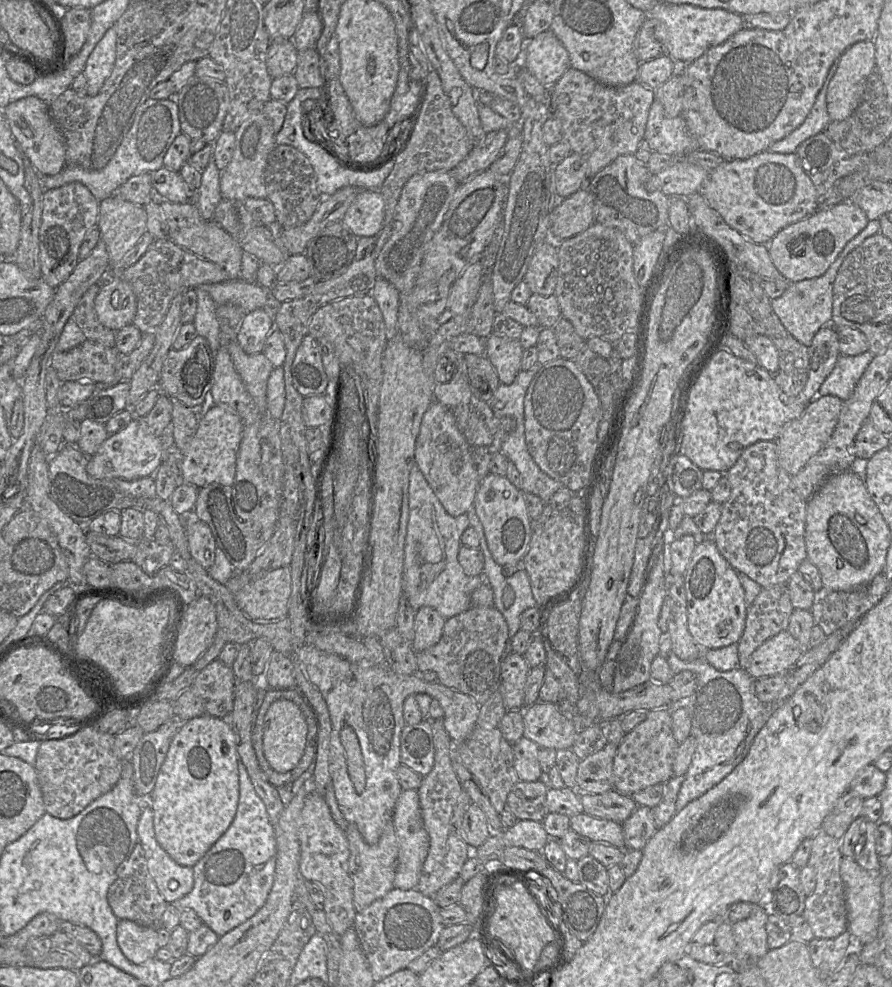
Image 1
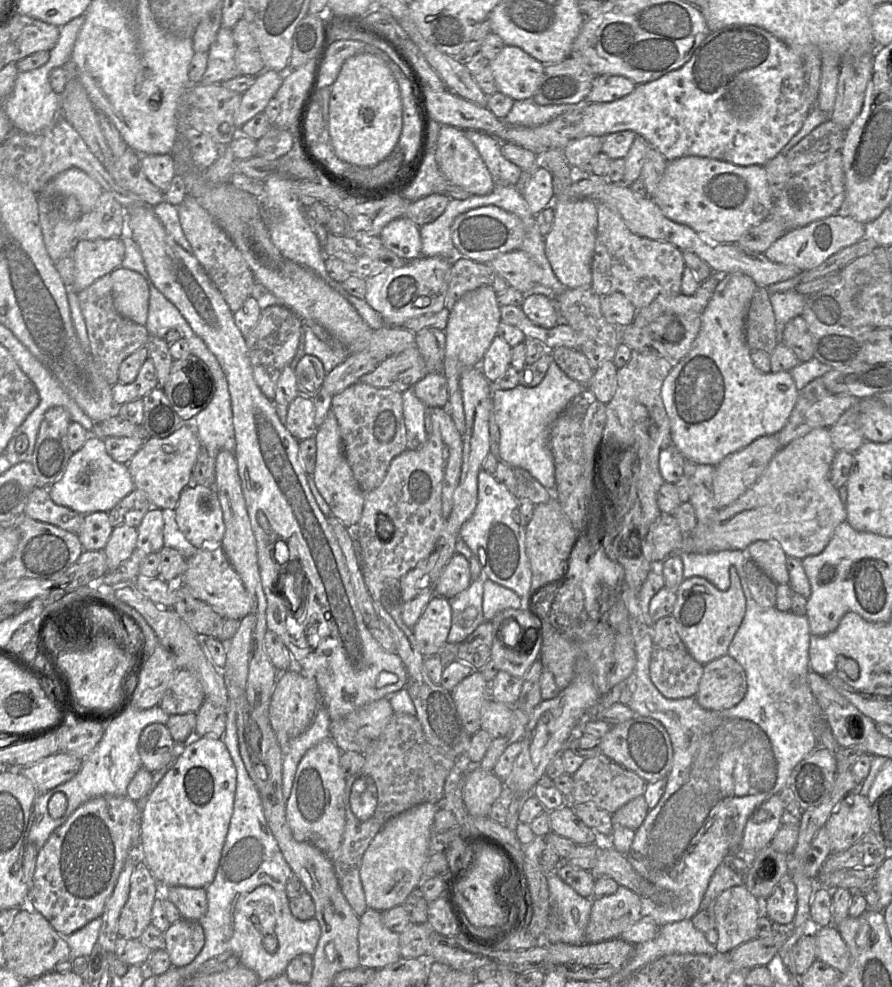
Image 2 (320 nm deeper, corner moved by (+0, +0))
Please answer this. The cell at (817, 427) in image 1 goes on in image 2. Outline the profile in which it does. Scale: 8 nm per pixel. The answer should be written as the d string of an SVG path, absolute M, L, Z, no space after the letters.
M778 433L775 435L763 436L747 447L738 452L726 456L715 467L713 479L714 496L719 510L734 503L748 489L750 489L762 476L772 458L781 450L782 446L778 439Z

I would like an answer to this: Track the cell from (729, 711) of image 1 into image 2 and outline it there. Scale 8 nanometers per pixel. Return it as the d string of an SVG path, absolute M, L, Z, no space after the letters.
M729 550L708 554L683 553L679 555L681 556L681 559L683 561L684 579L689 579L691 577L701 577L708 580L713 586L723 592L728 591L731 586L730 567L735 567L746 599L746 613L737 633L735 634L732 642L730 643L727 654L733 659L735 659L745 670L747 678L747 691L744 698L738 704L729 709L720 711L711 711L704 709L699 705L695 697L668 699L659 692L659 690L655 687L650 678L649 667L652 651L651 633L641 633L641 636L639 636L639 638L635 640L635 690L627 706L631 710L633 710L638 716L653 718L659 721L664 726L667 733L669 734L672 743L673 763L671 770L666 778L667 784L664 794L658 801L657 805L648 811L647 816L643 821L642 825L635 831L634 841L629 852L625 856L638 874L640 874L643 878L645 878L655 886L665 889L672 894L673 901L669 905L658 905L648 898L641 898L642 917L649 915L660 926L681 921L684 919L692 919L692 917L699 910L706 910L711 904L713 904L715 900L722 894L722 892L733 886L743 884L742 874L734 870L725 861L725 859L732 852L736 852L737 850L739 850L745 825L750 816L754 813L754 811L771 796L778 794L784 789L786 789L788 779L790 778L795 766L819 746L813 732L814 722L823 717L822 709L816 697L812 694L807 682L807 674L810 671L809 652L811 639L810 627L807 617L797 616L791 611L781 612L776 607L763 608L757 604L757 602L752 597L746 580L745 563L749 559L746 554L746 551Z

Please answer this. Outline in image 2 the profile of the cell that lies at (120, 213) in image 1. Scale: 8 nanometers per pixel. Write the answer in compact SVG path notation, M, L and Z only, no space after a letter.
M118 238L80 240L74 245L74 282L71 291L86 289L100 277L120 267L125 253L123 240Z

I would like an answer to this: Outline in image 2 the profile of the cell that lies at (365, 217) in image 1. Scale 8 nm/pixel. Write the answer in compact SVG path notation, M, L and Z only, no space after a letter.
M406 217L390 221L379 237L383 244L404 260L421 256L422 242L419 226Z

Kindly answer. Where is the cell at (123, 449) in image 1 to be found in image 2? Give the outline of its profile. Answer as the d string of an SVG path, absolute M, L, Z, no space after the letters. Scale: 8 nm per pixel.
M90 434L84 445L72 453L63 476L48 487L48 493L57 505L87 515L108 513L135 488L127 464L116 462L107 453L104 438Z

